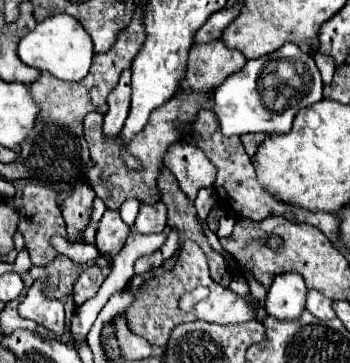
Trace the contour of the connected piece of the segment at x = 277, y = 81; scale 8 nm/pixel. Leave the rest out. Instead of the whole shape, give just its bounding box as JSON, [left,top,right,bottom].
[213,42,323,136]

